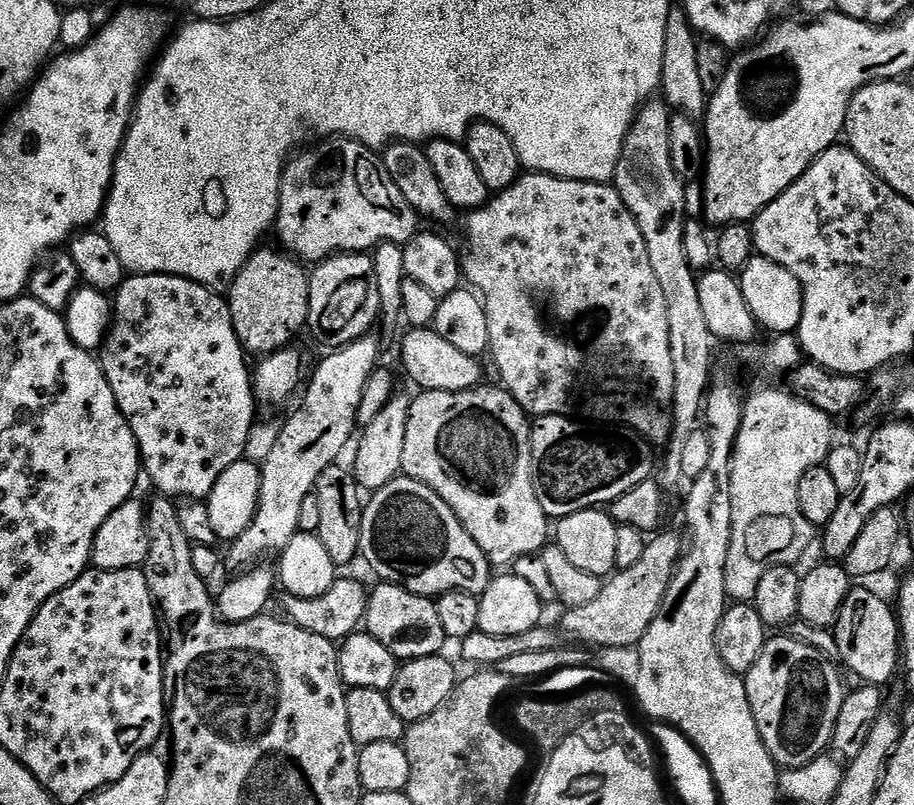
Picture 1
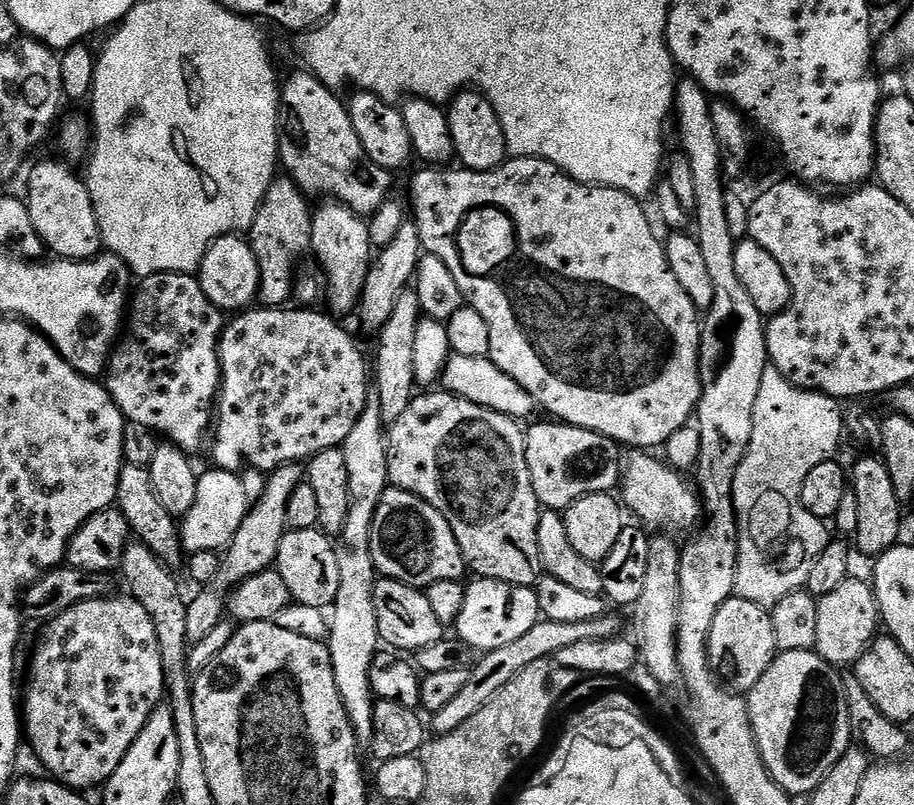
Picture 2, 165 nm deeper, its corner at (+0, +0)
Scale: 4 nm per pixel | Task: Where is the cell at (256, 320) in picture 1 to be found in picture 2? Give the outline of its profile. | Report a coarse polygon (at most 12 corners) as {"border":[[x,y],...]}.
{"border":[[277,175],[250,229],[258,300],[293,299],[312,247],[314,208]]}

